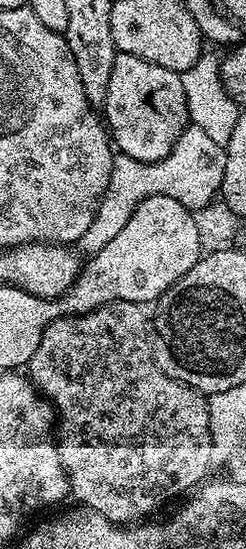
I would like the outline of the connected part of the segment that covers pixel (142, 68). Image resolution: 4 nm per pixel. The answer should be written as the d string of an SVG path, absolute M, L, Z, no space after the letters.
M117 53L114 68L110 71L110 84L106 87L102 118L110 131L111 141L119 153L139 162L157 162L170 156L178 136L182 136L182 132L190 125L186 108L186 92L182 92L179 73L170 68L162 68L158 64L150 64L150 60L142 60L138 56Z

